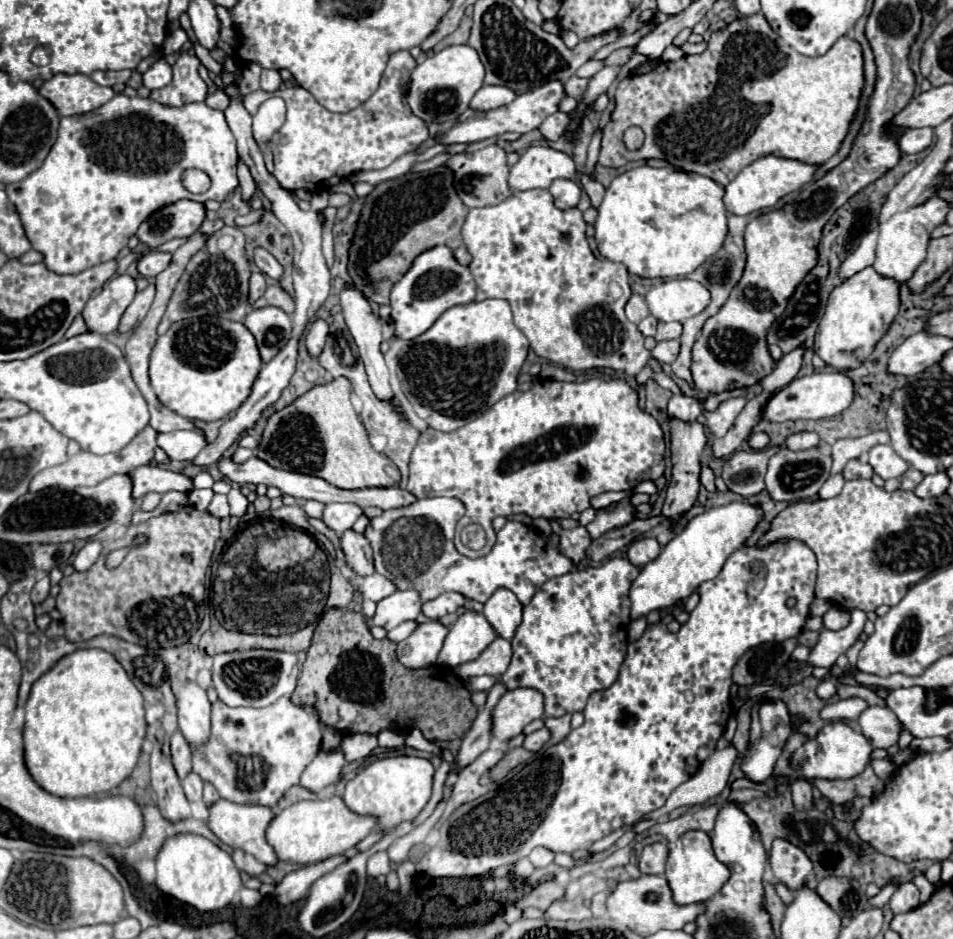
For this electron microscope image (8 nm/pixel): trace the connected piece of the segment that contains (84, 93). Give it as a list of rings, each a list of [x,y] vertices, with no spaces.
[[[55,74],[41,86],[39,92],[57,108],[61,116],[87,114],[115,96],[113,88],[99,86],[83,74]]]

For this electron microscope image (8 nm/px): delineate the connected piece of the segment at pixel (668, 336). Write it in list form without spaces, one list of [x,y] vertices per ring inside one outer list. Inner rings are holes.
[[[659,322],[657,334],[655,334],[657,342],[673,340],[673,338],[679,338],[679,336],[681,336],[681,324],[679,322]]]

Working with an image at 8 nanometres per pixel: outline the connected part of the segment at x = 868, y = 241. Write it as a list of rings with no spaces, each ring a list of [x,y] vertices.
[[[871,230],[869,234],[865,234],[863,240],[861,240],[861,244],[857,246],[857,250],[855,250],[849,258],[843,260],[843,264],[841,264],[841,268],[839,268],[839,278],[841,278],[841,280],[847,280],[847,278],[851,278],[853,274],[861,272],[863,268],[873,266],[873,262],[875,262],[877,236],[879,236],[877,230]]]

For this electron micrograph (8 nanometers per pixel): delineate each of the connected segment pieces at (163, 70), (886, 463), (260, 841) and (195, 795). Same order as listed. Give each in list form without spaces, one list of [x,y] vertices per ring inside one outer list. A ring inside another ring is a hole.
[[[165,58],[157,60],[145,74],[143,74],[143,86],[149,90],[163,88],[171,82],[171,66],[165,62]]]
[[[873,446],[869,450],[869,464],[875,474],[879,474],[883,480],[899,478],[903,472],[907,472],[909,464],[895,454],[895,450],[887,446]]]
[[[219,800],[217,804],[213,804],[209,808],[209,812],[211,812],[209,828],[215,832],[217,838],[221,838],[221,842],[225,842],[231,848],[241,848],[241,850],[253,854],[265,866],[275,866],[279,862],[275,850],[265,840],[265,832],[269,828],[271,820],[275,818],[275,812],[271,808],[249,806],[249,804],[231,804],[229,800]]]
[[[189,772],[183,780],[183,790],[189,802],[197,802],[203,798],[203,780],[199,780],[199,776]]]

